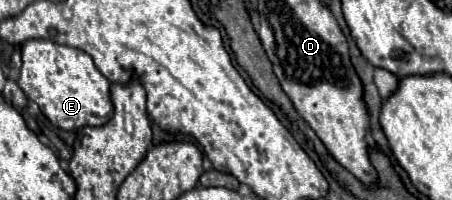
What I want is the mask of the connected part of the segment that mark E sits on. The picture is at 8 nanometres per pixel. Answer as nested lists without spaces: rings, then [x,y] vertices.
[[[26,40],[22,44],[22,70],[18,86],[32,102],[40,106],[42,114],[62,130],[102,126],[114,114],[110,80],[102,76],[92,56],[78,48],[60,46],[50,40]]]

